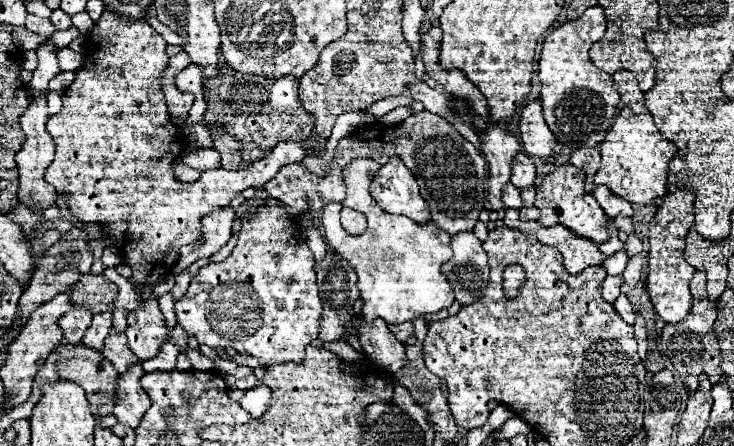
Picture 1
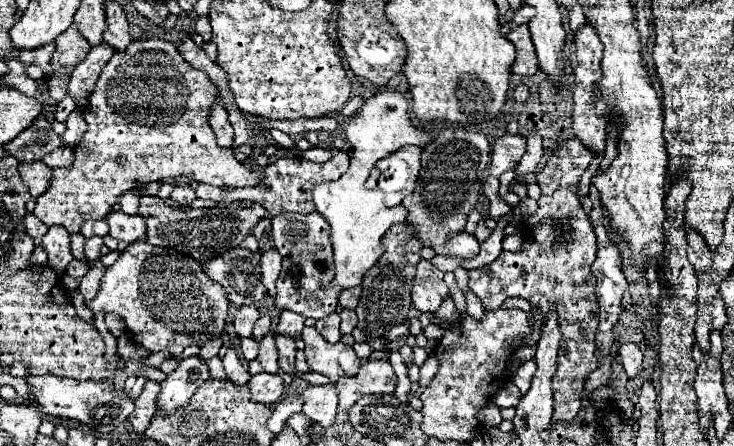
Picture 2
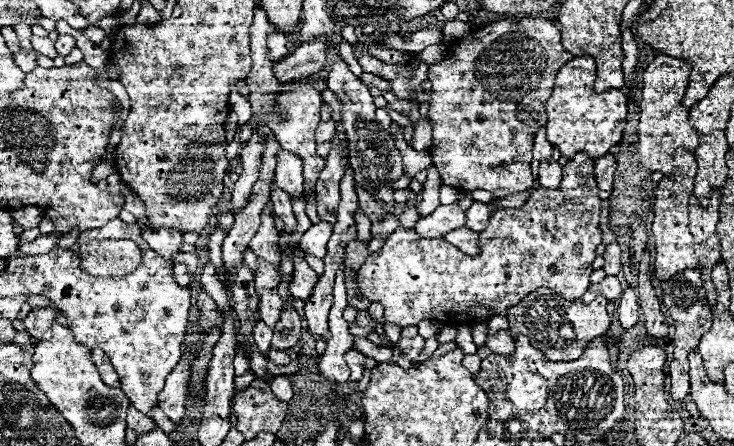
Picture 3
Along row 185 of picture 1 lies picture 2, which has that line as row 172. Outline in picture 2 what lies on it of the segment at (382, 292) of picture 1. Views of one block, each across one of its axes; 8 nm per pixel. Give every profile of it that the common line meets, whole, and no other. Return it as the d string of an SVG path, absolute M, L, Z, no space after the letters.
M384 90L384 92L378 92L374 96L370 96L364 106L360 108L358 116L350 120L350 124L346 126L346 140L350 144L350 148L354 150L354 154L350 156L350 168L346 174L342 174L336 182L324 182L324 184L318 184L314 186L312 194L314 194L314 204L316 204L316 210L330 222L332 226L332 248L334 248L334 264L336 264L336 282L342 286L342 288L352 288L352 286L358 286L364 278L364 274L378 262L378 258L382 256L382 236L396 224L402 224L406 220L406 208L400 204L396 208L388 208L384 206L382 202L382 194L366 188L366 180L368 180L368 174L372 170L372 166L380 160L380 158L386 158L388 154L400 150L402 146L406 144L416 144L416 146L426 146L432 138L428 136L428 132L422 132L418 128L412 126L410 122L410 114L406 110L406 98L400 94L400 92L390 92L390 90Z

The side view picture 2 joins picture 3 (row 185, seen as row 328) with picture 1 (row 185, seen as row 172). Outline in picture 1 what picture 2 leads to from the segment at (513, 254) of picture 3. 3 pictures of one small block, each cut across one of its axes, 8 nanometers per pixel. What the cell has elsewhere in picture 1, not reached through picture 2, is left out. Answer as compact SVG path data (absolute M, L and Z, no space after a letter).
M564 164L564 166L558 166L556 170L548 172L536 186L534 206L540 210L538 222L542 226L562 224L568 230L572 230L572 234L576 234L578 238L588 238L596 244L604 244L610 240L610 234L606 228L606 214L598 206L598 202L594 202L594 198L584 192L584 178L586 178L586 174L572 164Z

